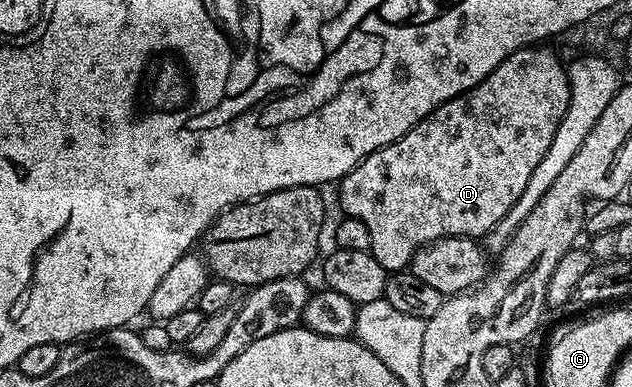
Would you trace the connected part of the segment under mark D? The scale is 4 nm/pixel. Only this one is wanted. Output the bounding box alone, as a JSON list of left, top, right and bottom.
[340,44,570,272]

